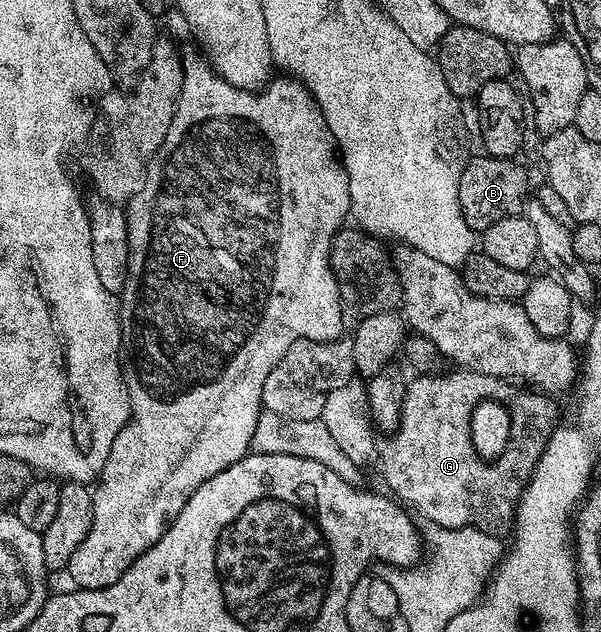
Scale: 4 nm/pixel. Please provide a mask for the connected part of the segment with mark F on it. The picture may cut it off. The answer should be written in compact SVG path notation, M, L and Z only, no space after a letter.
M198 51L182 53L181 59L183 62L183 81L181 82L181 94L179 101L175 107L173 114L173 122L169 126L169 134L165 134L165 142L161 142L161 146L155 152L155 157L147 166L147 173L143 179L143 188L137 190L137 194L132 200L127 201L125 211L127 213L127 229L129 230L129 262L127 263L127 281L123 287L121 295L118 297L119 302L119 321L121 322L121 346L119 347L119 365L123 371L123 381L125 382L125 390L129 394L129 402L131 403L131 419L128 420L126 426L121 430L121 434L117 434L117 438L113 442L113 450L109 450L109 458L105 462L105 466L101 470L99 479L93 488L93 526L89 526L89 534L81 542L81 546L77 546L77 550L73 550L73 558L69 558L65 572L66 575L71 575L71 580L76 589L82 590L85 588L104 588L105 586L113 586L113 582L117 582L117 578L121 578L121 574L125 574L133 566L133 562L141 554L145 554L145 550L149 550L161 538L161 534L167 532L167 527L175 521L177 514L181 514L181 510L189 502L189 498L193 498L193 494L197 490L197 486L201 486L205 482L209 482L209 478L213 478L213 474L221 474L221 470L225 470L230 464L235 464L241 457L248 455L251 452L251 439L253 438L253 430L257 430L257 418L259 413L264 411L263 406L263 387L265 386L265 378L269 378L269 374L273 369L280 367L284 363L284 356L289 346L298 339L311 340L336 340L344 335L343 324L345 325L345 317L341 310L341 298L337 290L337 282L333 278L331 270L331 243L333 238L339 233L339 229L344 227L345 221L348 219L351 210L351 199L349 198L349 178L347 172L343 169L343 162L339 155L339 145L336 144L333 134L329 130L329 126L325 122L325 118L321 114L321 110L316 106L314 100L311 99L311 93L307 91L305 85L301 81L294 78L278 78L272 79L267 87L258 92L246 92L237 86L233 86L229 82L225 82L220 76L211 69L211 64Z

